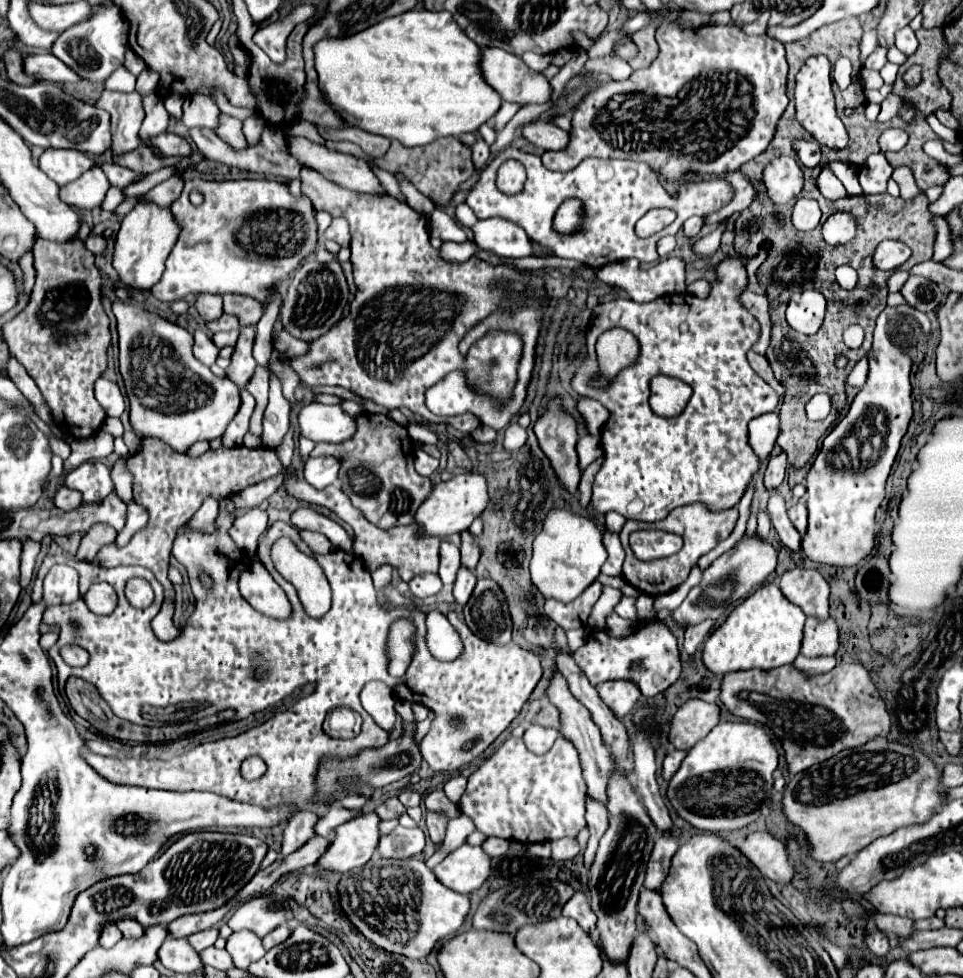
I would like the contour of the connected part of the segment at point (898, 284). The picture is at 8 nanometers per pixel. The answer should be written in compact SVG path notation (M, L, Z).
M897 269L891 277L889 277L889 281L887 281L887 285L889 285L889 291L899 291L903 285L905 285L905 281L909 279L909 271L903 271L903 269Z

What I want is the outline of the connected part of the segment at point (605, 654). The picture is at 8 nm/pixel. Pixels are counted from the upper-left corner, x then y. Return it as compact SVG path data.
M663 621L641 623L627 639L609 637L607 631L593 631L587 643L573 653L573 659L593 685L605 683L609 679L631 679L639 685L645 697L659 695L669 685L673 685L681 673L677 639Z

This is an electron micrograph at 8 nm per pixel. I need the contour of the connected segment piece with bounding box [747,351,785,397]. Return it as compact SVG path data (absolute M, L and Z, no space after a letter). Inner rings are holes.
M749 351L747 353L747 359L749 359L749 363L751 363L751 367L777 391L777 395L779 397L783 397L783 393L785 393L785 387L783 385L779 385L777 383L777 379L775 379L775 375L773 375L773 371L771 371L771 365L769 365L769 361L763 357L763 355L757 355L755 351Z

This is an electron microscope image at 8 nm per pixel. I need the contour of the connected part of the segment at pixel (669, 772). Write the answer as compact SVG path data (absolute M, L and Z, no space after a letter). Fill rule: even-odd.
M673 749L671 753L667 753L667 757L665 757L665 761L663 761L663 771L661 771L661 775L663 775L665 781L669 781L669 779L673 777L673 773L679 769L683 757L685 757L685 751Z

